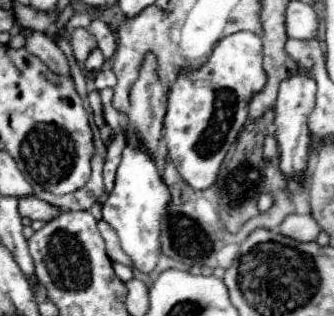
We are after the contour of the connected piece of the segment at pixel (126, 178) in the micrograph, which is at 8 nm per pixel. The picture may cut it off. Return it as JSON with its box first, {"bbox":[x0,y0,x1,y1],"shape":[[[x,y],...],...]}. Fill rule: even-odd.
{"bbox":[103,125,171,275],"shape":[[[129,125],[123,127],[123,135],[125,149],[117,167],[115,187],[103,203],[103,219],[117,231],[121,249],[131,257],[133,267],[141,273],[151,275],[161,255],[161,217],[165,215],[165,209],[171,205],[171,191],[159,175],[155,155],[145,149],[143,141],[133,137]]]}

